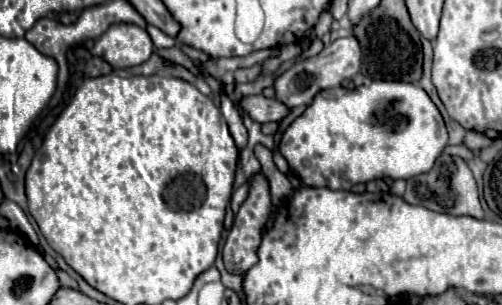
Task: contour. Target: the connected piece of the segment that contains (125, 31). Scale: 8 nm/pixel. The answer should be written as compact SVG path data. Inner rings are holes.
M128 23L112 25L94 45L94 53L118 69L142 65L152 51L150 35L142 27Z

